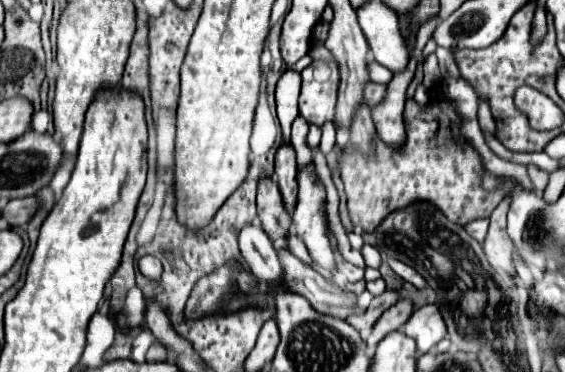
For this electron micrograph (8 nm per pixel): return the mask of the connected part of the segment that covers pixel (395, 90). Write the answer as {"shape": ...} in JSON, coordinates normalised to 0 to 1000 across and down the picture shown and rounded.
{"shape":[[[727,156],[724,177],[713,194],[699,199],[696,215],[688,220],[678,274],[657,296],[667,360],[696,398],[710,392],[717,376],[717,344],[713,344],[710,306],[713,306],[713,285],[717,285],[717,253],[731,215],[735,183],[738,183],[738,161]]]}

